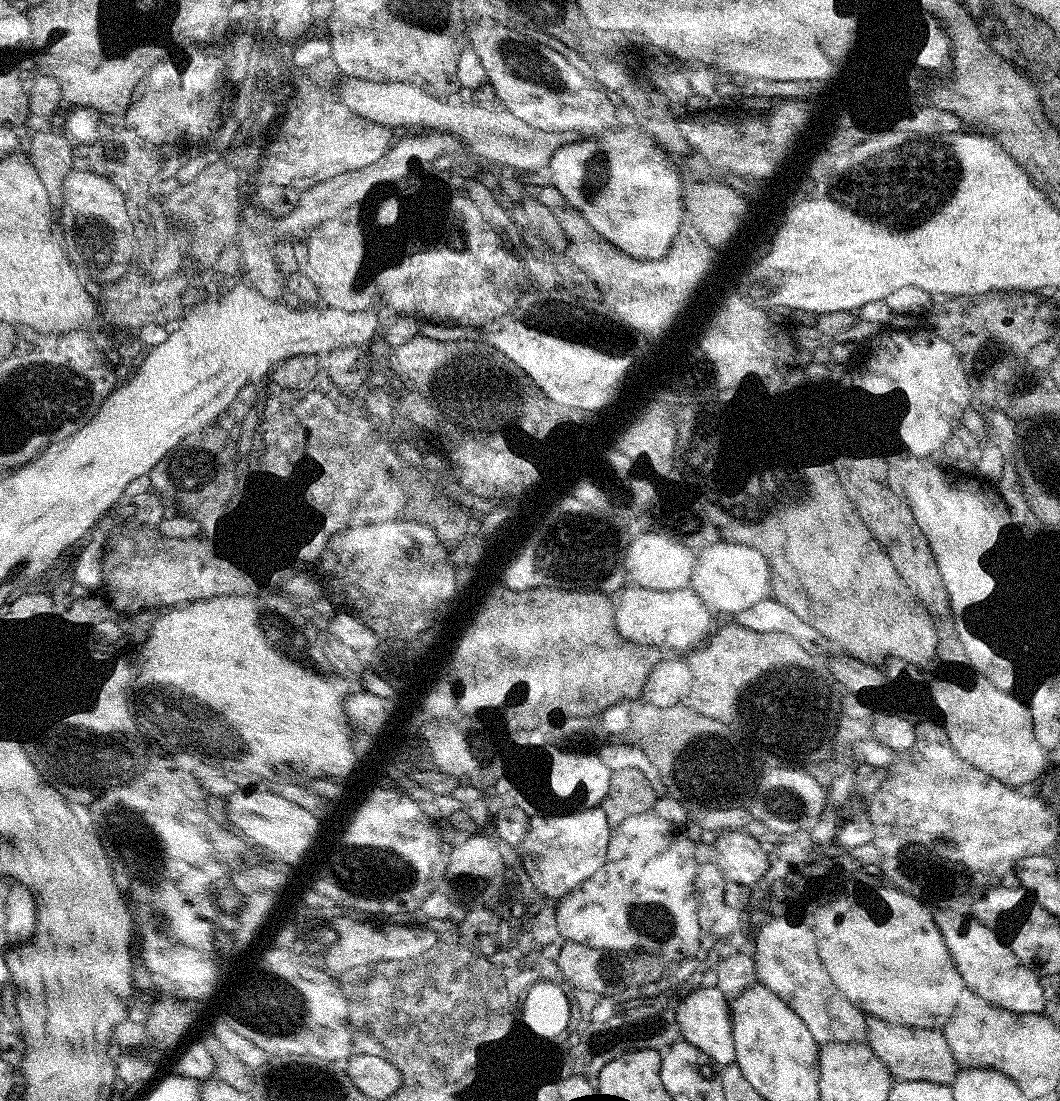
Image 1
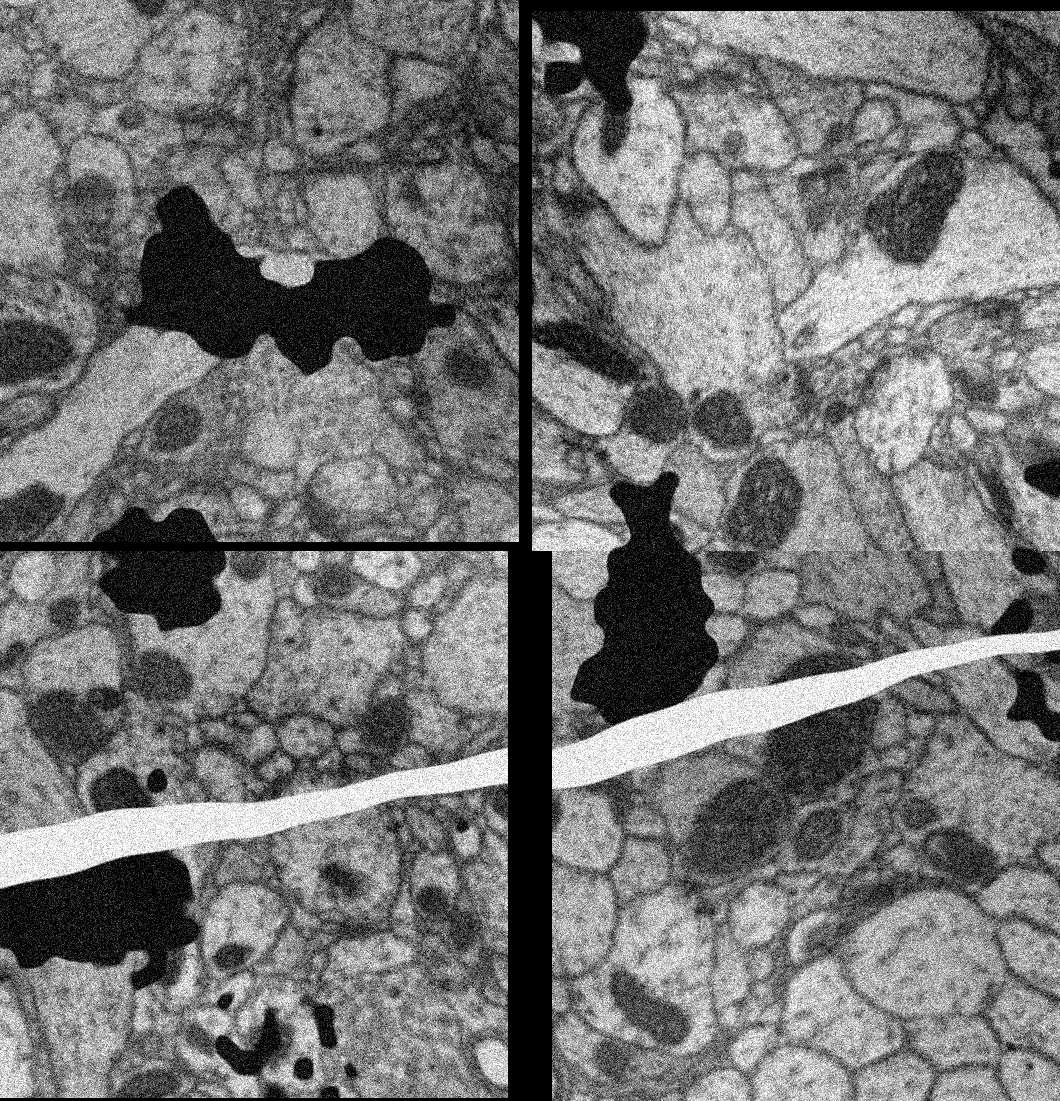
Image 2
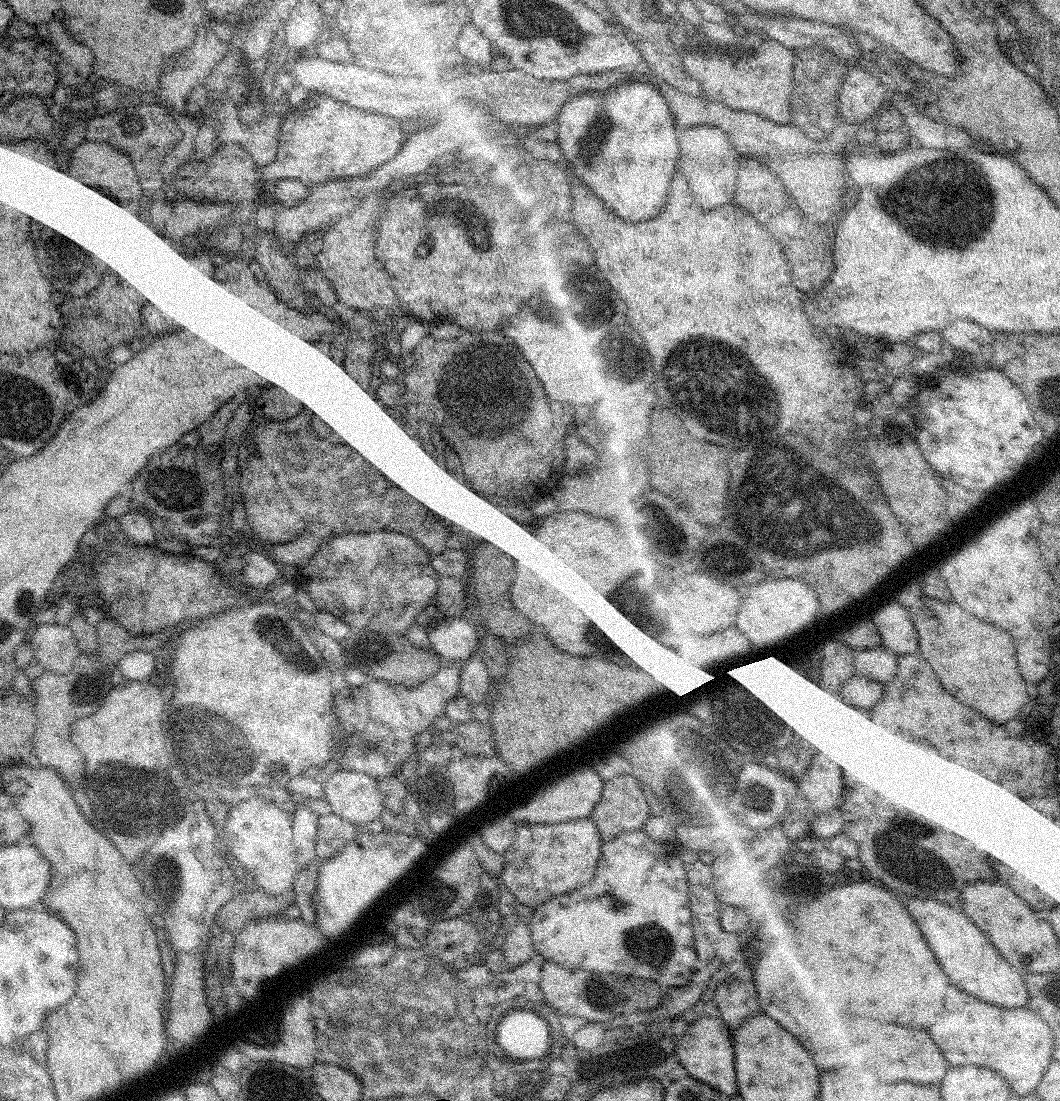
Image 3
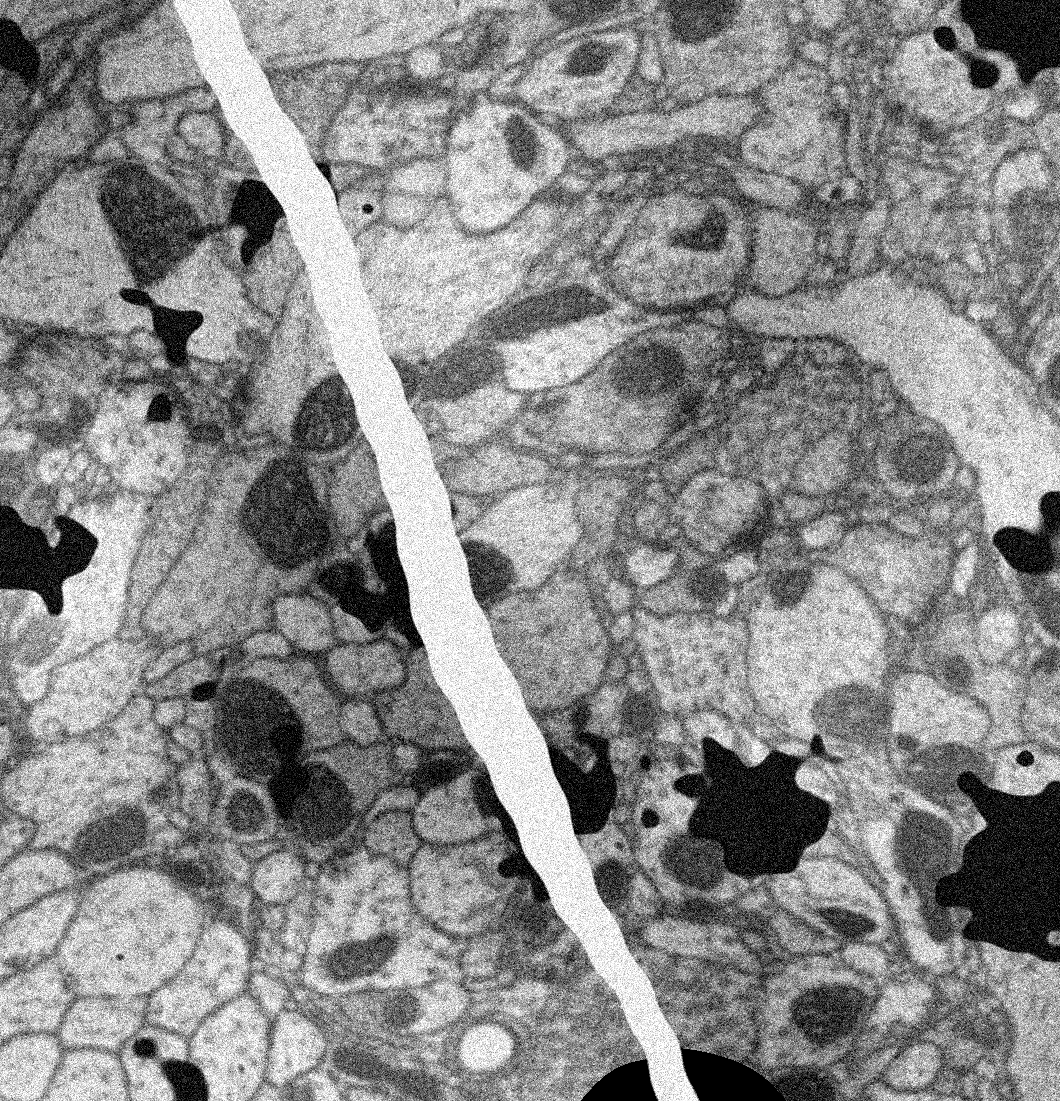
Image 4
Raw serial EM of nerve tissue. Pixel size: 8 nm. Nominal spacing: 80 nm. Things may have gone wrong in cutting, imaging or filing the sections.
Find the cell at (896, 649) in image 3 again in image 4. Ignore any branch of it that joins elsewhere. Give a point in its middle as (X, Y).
(169, 657)

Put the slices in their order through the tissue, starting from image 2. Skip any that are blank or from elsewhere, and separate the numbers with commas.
2, 4, 1, 3

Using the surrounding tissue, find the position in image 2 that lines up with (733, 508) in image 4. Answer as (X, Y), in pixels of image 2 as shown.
(341, 492)

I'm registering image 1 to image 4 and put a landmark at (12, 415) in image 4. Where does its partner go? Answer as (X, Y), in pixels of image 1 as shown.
(1047, 378)

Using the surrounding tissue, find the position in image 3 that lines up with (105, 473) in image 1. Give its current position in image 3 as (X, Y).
(75, 492)

